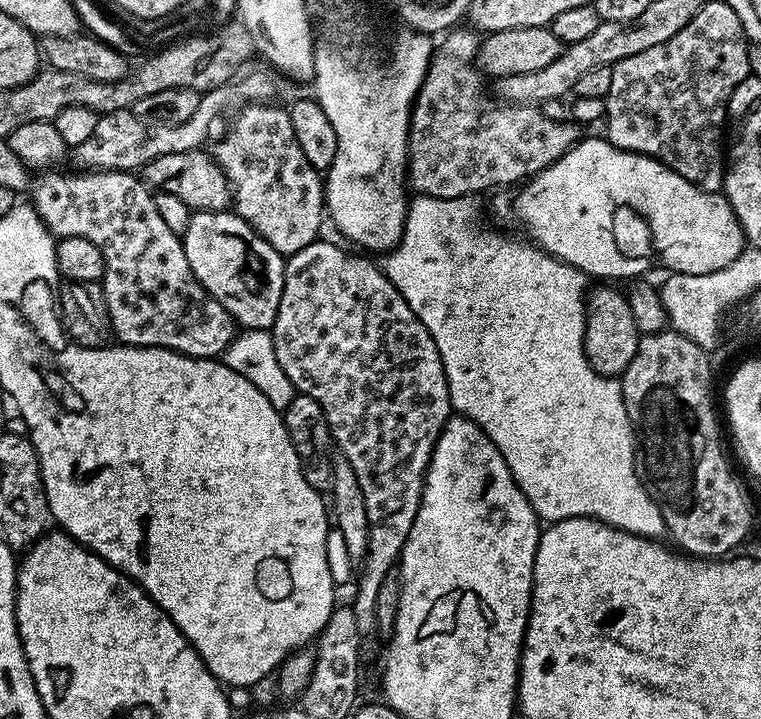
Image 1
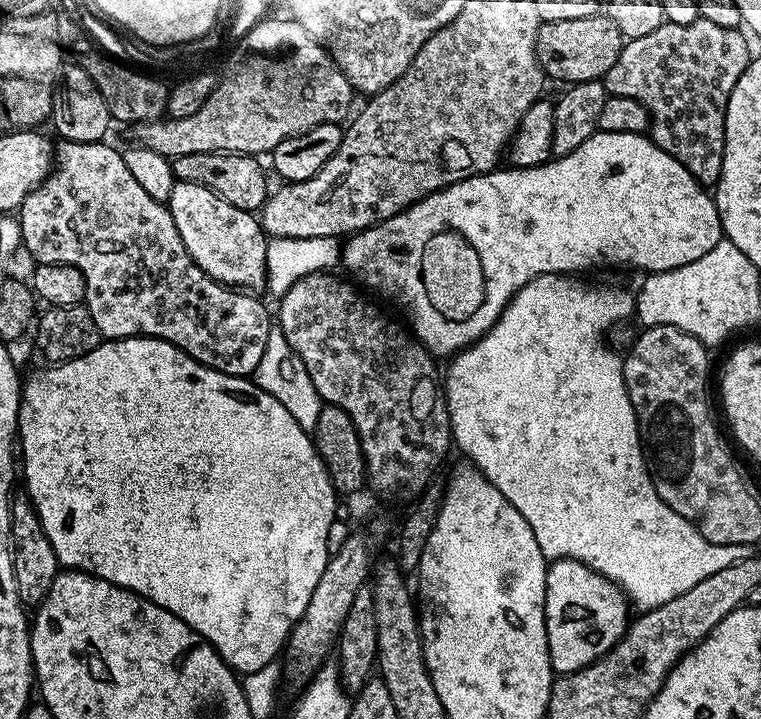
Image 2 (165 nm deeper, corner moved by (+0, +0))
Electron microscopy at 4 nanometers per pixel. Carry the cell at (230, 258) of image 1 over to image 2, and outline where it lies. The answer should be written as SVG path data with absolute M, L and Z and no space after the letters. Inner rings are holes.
M181 180L176 181L167 206L190 258L194 258L197 266L210 274L210 278L237 290L265 287L269 237L253 213L230 206L230 202L218 198L218 194L214 194L214 190L206 190L206 186L194 186L194 182Z

